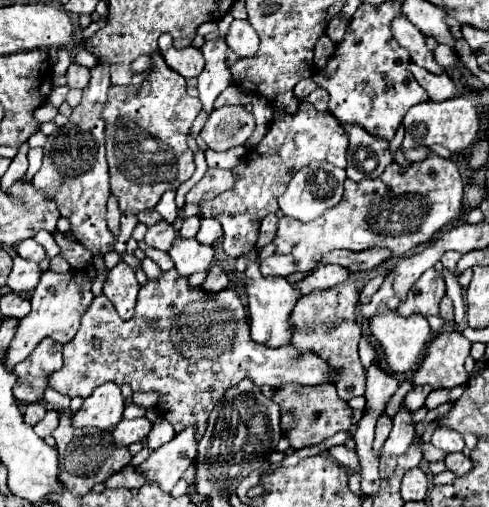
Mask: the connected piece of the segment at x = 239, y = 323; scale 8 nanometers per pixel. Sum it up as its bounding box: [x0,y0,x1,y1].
[49,269,341,439]

